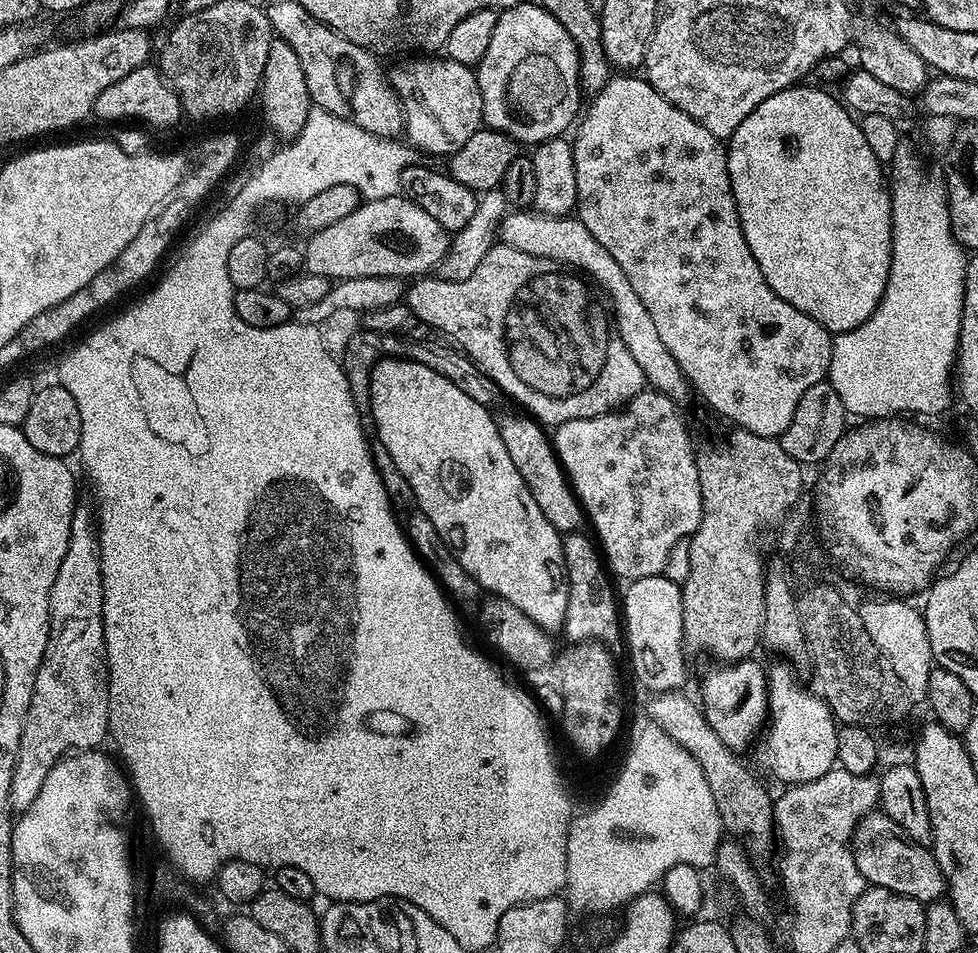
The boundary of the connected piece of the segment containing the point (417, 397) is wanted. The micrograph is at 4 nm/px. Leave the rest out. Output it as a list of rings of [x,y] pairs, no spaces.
[[[382,358],[377,364],[371,365],[368,389],[372,395],[370,420],[376,423],[376,436],[380,439],[381,446],[388,451],[393,466],[400,471],[401,478],[408,483],[408,488],[412,491],[413,498],[416,499],[415,507],[426,518],[430,518],[430,522],[434,522],[434,530],[438,530],[442,542],[448,544],[458,558],[458,562],[462,562],[462,566],[476,580],[481,589],[485,588],[488,594],[495,594],[507,604],[518,606],[518,610],[522,610],[522,614],[526,614],[526,618],[533,620],[540,628],[545,630],[563,629],[566,618],[568,578],[563,562],[562,536],[554,526],[550,526],[550,522],[546,522],[542,510],[538,510],[538,502],[534,502],[526,482],[522,482],[522,474],[518,474],[518,469],[514,466],[514,461],[510,458],[510,453],[502,442],[497,417],[495,415],[492,417],[488,413],[491,411],[485,405],[474,402],[474,398],[469,398],[467,394],[462,394],[462,390],[458,390],[458,386],[454,386],[454,382],[450,382],[450,378],[442,378],[442,374],[430,370],[430,366],[422,366],[413,360]]]

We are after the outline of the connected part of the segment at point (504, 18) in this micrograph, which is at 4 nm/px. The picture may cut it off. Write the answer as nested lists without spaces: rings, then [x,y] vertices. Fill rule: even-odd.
[[[521,2],[513,8],[503,9],[497,15],[494,34],[490,37],[490,47],[486,49],[486,58],[482,58],[475,73],[482,94],[484,124],[496,132],[506,134],[521,145],[535,146],[543,140],[567,133],[567,128],[573,127],[581,111],[580,55],[576,43],[570,38],[562,22],[558,22],[554,14],[541,8],[539,3]]]

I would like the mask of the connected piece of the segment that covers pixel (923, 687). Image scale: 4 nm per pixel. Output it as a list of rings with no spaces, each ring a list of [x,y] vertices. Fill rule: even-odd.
[[[880,598],[859,605],[865,630],[877,648],[886,656],[897,678],[906,686],[911,701],[923,701],[929,690],[929,678],[934,667],[929,635],[926,634],[923,613],[898,598]]]

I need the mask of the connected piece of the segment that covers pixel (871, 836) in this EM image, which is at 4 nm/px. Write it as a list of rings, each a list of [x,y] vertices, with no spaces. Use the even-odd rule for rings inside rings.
[[[873,810],[860,819],[860,825],[852,836],[852,853],[854,862],[858,862],[858,870],[862,870],[869,885],[894,890],[919,900],[925,906],[945,895],[944,875],[931,851],[904,835],[902,826],[885,816],[883,811]]]

